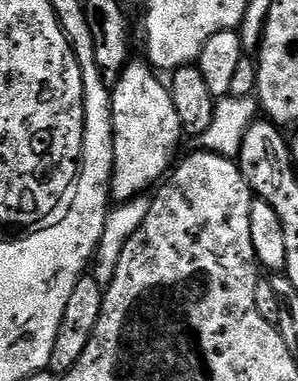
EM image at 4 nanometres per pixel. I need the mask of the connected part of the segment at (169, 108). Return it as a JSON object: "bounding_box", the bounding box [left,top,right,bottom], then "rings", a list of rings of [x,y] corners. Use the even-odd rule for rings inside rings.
{"bounding_box":[108,60,183,204],"rings":[[[133,60],[111,90],[113,175],[109,177],[108,187],[112,201],[117,204],[144,195],[148,186],[156,187],[170,173],[178,157],[177,145],[183,141],[179,116],[175,113],[175,104],[171,104],[168,85],[156,77],[160,78],[148,61]]]}

